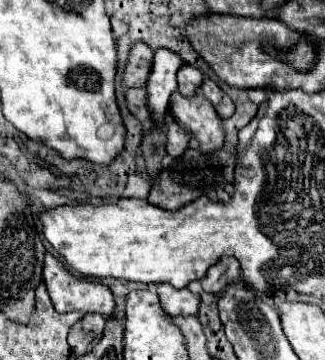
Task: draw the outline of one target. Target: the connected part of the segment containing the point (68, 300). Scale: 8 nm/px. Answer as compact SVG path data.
M49 252L45 254L43 280L57 312L83 310L83 312L99 312L105 318L115 312L113 294L105 284L73 276L61 264L61 260L57 260Z

